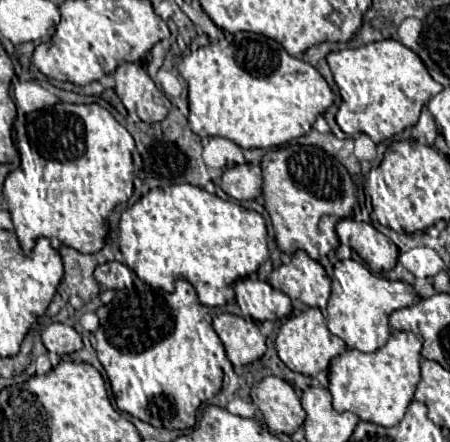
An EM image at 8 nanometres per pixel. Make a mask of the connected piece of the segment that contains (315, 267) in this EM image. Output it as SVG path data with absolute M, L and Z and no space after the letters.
M298 250L290 264L282 264L280 268L272 270L268 282L272 288L284 292L292 300L300 300L320 310L326 308L330 298L330 278L326 270L304 250Z

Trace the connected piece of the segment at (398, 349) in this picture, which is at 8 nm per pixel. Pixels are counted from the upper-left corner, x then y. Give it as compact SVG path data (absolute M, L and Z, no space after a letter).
M394 330L390 340L372 354L360 350L346 350L330 362L330 392L336 412L354 412L360 420L380 426L396 426L408 404L414 398L416 384L420 380L420 350L422 336L414 332Z

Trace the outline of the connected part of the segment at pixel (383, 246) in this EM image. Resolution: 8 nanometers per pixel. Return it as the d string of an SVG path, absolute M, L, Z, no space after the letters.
M343 218L336 224L340 244L350 246L374 272L394 268L398 260L398 248L388 236L380 234L371 223Z

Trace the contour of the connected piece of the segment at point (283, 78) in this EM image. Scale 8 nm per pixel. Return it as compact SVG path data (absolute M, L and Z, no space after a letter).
M252 32L212 42L178 64L188 84L188 124L200 138L224 136L240 148L272 148L312 130L314 120L334 102L324 76L308 62L290 56L282 44Z

